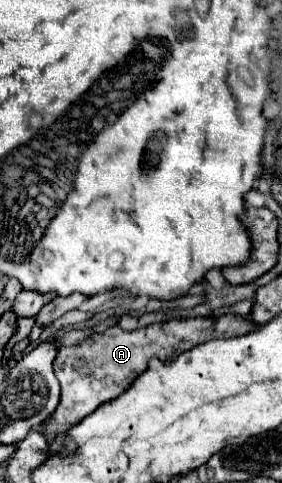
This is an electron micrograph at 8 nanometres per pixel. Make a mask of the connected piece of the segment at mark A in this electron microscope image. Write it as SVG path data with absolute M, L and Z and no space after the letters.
M227 313L221 317L173 319L167 323L149 325L135 331L123 331L121 327L111 327L105 333L93 335L91 339L83 341L81 345L61 347L53 361L55 375L61 383L61 403L59 403L59 409L49 417L45 425L45 431L43 431L45 437L49 439L49 443L55 443L83 417L91 415L99 405L119 397L139 377L139 373L147 369L149 355L157 355L157 359L169 361L181 355L183 351L189 351L195 345L205 343L209 339L237 337L237 335L251 333L255 329L259 329L259 325L253 323L251 319Z

